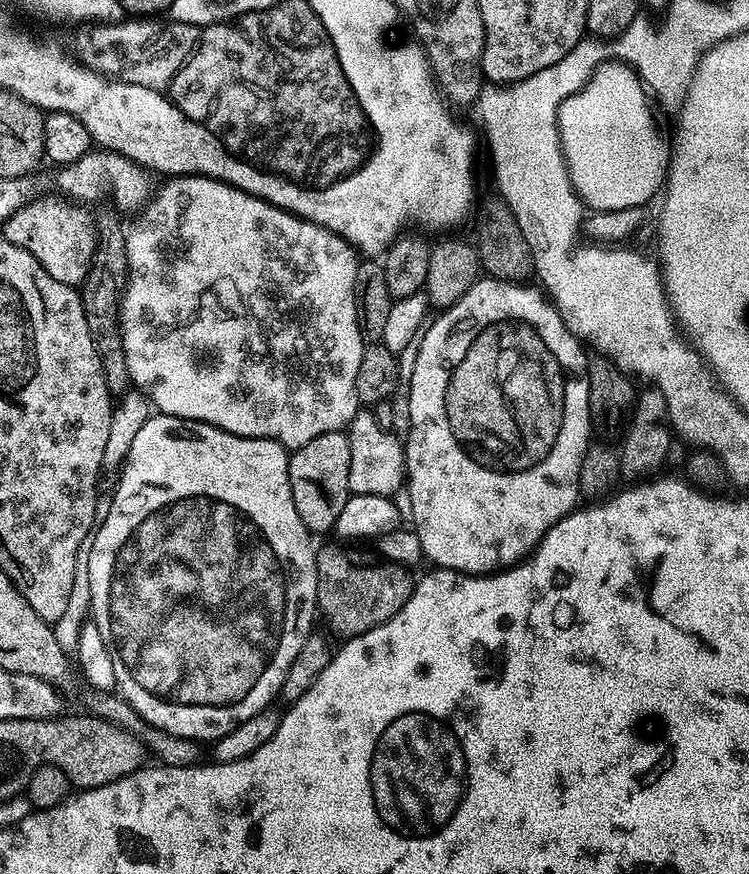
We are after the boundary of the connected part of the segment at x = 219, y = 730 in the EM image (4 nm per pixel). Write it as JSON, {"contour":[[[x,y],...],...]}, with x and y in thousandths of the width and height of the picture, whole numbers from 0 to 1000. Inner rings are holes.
{"contour":[[[203,474],[199,475],[198,481],[184,493],[184,497],[180,498],[179,506],[174,509],[172,519],[164,529],[164,534],[158,540],[160,550],[156,551],[155,558],[152,557],[150,563],[151,574],[147,578],[147,588],[127,605],[128,614],[120,633],[119,659],[120,684],[123,685],[120,709],[121,713],[131,716],[131,721],[136,725],[136,735],[142,735],[142,744],[147,744],[147,753],[152,756],[152,776],[155,777],[155,787],[159,795],[164,796],[168,803],[174,803],[174,808],[179,808],[179,812],[184,812],[184,817],[190,817],[190,822],[195,822],[195,826],[200,826],[227,840],[238,840],[243,844],[263,849],[274,849],[272,847],[287,849],[302,840],[307,840],[307,835],[312,835],[323,826],[328,826],[328,822],[339,822],[339,817],[354,814],[362,807],[358,804],[363,800],[367,802],[372,797],[374,786],[382,776],[382,767],[387,767],[387,757],[393,757],[393,753],[398,753],[398,744],[403,744],[418,727],[417,708],[421,711],[425,705],[422,695],[422,676],[425,675],[422,627],[419,621],[417,622],[417,618],[419,618],[418,610],[411,608],[410,602],[403,597],[403,593],[398,593],[398,584],[393,581],[393,565],[387,565],[387,542],[385,541],[386,521],[386,514],[378,513],[370,503],[346,503],[344,501],[314,499],[306,494],[296,493],[295,490],[287,490],[263,481],[244,481],[236,476]]]}

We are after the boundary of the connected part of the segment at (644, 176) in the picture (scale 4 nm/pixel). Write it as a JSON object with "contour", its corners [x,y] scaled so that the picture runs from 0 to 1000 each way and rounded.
{"contour":[[[826,71],[802,73],[782,98],[761,108],[748,122],[748,166],[758,201],[786,239],[810,243],[865,236],[870,223],[888,214],[895,165],[881,157],[869,122],[849,81]]]}

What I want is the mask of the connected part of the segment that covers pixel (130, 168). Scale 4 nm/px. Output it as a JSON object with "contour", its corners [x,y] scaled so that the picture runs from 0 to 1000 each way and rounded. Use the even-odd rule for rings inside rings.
{"contour":[[[124,172],[116,174],[109,181],[104,181],[104,185],[76,191],[73,196],[75,215],[81,220],[80,224],[107,236],[128,233],[132,229],[150,229],[148,237],[156,244],[182,245],[198,233],[206,220],[206,213],[203,215],[202,208],[198,207],[199,198],[192,189],[183,188],[180,183],[168,182],[158,174]]]}

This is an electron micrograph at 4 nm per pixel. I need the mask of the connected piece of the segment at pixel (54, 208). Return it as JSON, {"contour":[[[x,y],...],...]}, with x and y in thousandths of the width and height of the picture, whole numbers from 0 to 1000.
{"contour":[[[53,228],[39,230],[39,233],[23,240],[3,259],[3,269],[13,272],[19,281],[29,281],[29,286],[45,291],[45,295],[51,295],[56,309],[61,309],[67,318],[77,318],[77,323],[84,325],[111,326],[128,285],[124,253],[120,247],[117,252],[112,244],[116,241],[105,240],[92,232]]]}

